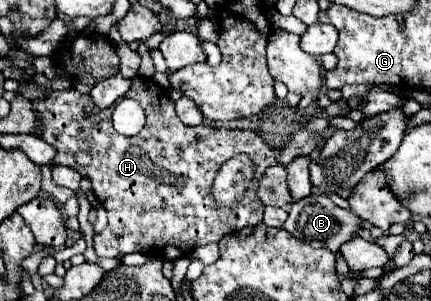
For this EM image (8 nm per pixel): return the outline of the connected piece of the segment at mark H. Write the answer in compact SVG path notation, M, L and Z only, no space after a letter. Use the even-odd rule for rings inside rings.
M154 84L150 94L154 96L152 110L146 110L148 122L140 134L126 138L112 128L112 108L104 112L96 112L88 94L80 94L74 88L68 90L50 90L46 100L34 100L34 110L42 118L42 140L58 148L58 156L54 164L70 166L78 170L82 176L92 180L92 190L104 210L108 212L108 224L100 234L94 234L94 250L100 258L120 258L132 252L142 252L150 258L158 260L176 260L188 256L194 248L204 246L208 242L218 242L226 234L234 234L244 226L256 226L262 222L264 206L256 198L256 192L238 200L238 210L230 210L228 206L214 204L210 196L210 188L214 184L214 176L218 168L234 158L236 154L246 154L254 160L256 176L262 176L268 166L276 164L276 152L254 132L240 128L216 128L208 124L200 124L196 128L184 126L174 112L174 102L168 96L168 90ZM76 152L88 152L92 156L92 164L80 168L74 160Z

